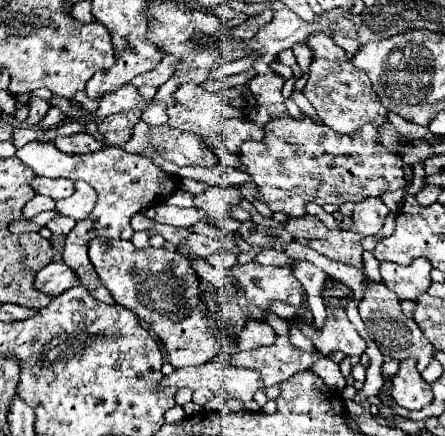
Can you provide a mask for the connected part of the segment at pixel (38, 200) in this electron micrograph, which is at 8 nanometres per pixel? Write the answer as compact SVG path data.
M35 195L23 209L25 219L31 219L35 215L39 215L41 211L51 211L55 207L55 201L51 197L43 197L43 195Z

